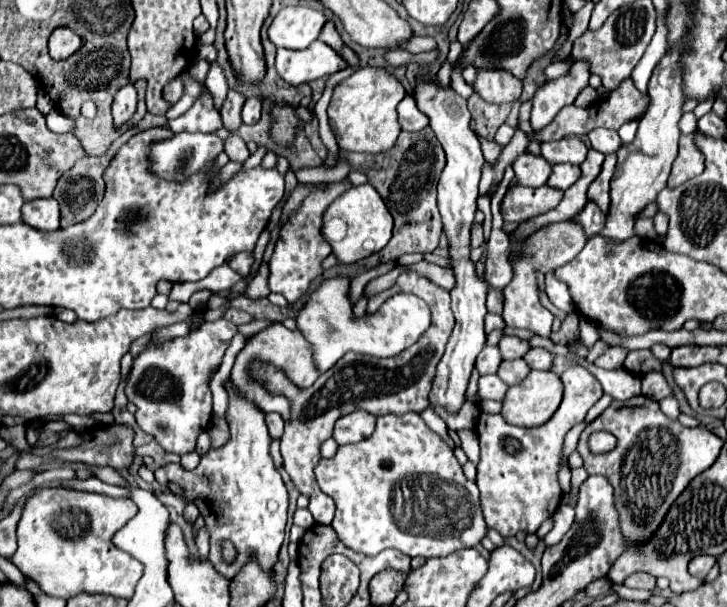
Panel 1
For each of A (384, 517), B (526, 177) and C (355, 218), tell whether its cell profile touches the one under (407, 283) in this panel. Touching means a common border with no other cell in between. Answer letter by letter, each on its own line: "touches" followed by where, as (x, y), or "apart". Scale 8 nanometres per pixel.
A: touches (323, 491)
B: apart
C: apart

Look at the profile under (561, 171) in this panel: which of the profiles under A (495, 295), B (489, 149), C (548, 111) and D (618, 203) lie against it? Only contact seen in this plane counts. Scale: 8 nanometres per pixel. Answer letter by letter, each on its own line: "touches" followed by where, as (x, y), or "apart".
A: apart
B: apart
C: apart
D: apart

